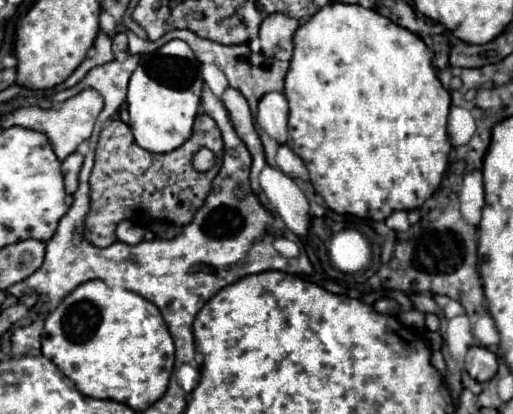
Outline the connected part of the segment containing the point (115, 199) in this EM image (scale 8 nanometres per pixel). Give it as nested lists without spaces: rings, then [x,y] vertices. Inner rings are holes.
[[[197,115],[193,125],[193,135],[175,151],[155,155],[141,149],[131,133],[131,127],[121,119],[111,119],[105,123],[95,155],[95,167],[91,173],[91,209],[85,217],[83,235],[95,247],[109,247],[115,239],[115,227],[123,219],[137,219],[141,213],[151,219],[165,219],[173,225],[187,225],[197,209],[203,205],[207,193],[211,191],[211,181],[221,169],[223,159],[223,139],[221,131],[209,115]],[[207,147],[215,153],[217,163],[207,173],[197,173],[191,165],[191,157],[197,149]]]

